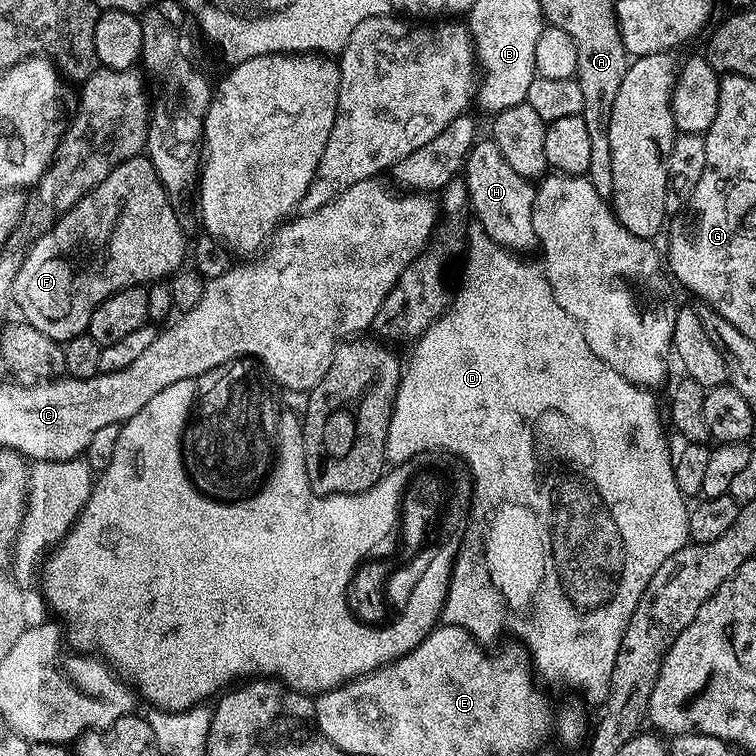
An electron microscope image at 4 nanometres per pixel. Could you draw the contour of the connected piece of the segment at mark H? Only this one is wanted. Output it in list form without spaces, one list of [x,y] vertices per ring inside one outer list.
[[[490,138],[477,139],[464,160],[462,179],[468,188],[471,215],[504,248],[511,248],[517,254],[528,254],[537,247],[534,234],[534,198],[536,189],[533,181],[517,174],[510,162],[502,158],[502,150]]]

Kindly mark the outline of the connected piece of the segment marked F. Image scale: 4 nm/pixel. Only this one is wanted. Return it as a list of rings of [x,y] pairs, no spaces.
[[[147,155],[132,156],[129,160],[122,160],[113,167],[112,171],[98,187],[93,188],[91,192],[86,193],[73,208],[68,209],[59,217],[60,220],[45,236],[40,236],[24,253],[24,261],[20,263],[18,274],[14,278],[14,286],[12,294],[14,297],[15,307],[20,307],[23,319],[38,330],[42,330],[42,334],[46,334],[50,339],[57,342],[63,342],[74,338],[75,336],[83,336],[88,331],[88,323],[94,314],[94,310],[106,298],[110,298],[118,290],[123,288],[139,288],[147,286],[155,281],[171,277],[180,271],[184,260],[184,232],[180,229],[180,220],[176,217],[177,209],[168,198],[168,191],[162,186],[162,182],[158,178],[158,174],[154,170],[154,166],[148,161]]]

